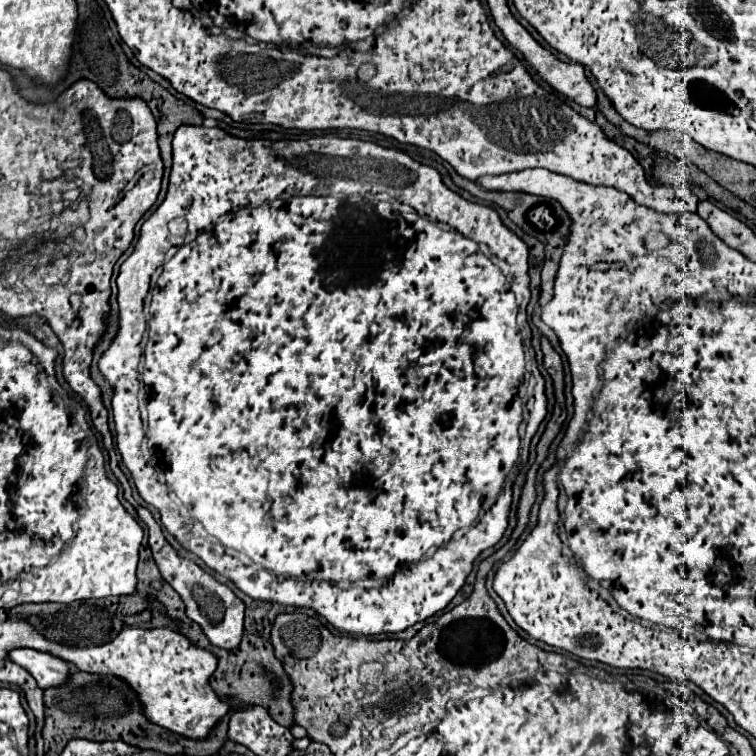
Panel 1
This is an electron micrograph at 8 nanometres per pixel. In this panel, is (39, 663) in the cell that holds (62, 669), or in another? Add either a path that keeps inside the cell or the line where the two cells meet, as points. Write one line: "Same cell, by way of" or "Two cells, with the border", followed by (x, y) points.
Same cell, by way of (60, 667)

